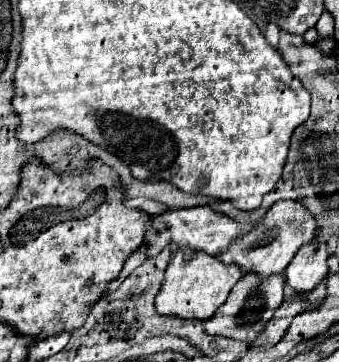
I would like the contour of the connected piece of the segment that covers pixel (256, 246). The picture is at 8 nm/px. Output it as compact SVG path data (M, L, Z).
M279 200L269 208L267 216L255 230L251 230L247 236L237 240L237 244L229 246L225 252L221 252L219 258L225 264L239 264L243 268L243 272L253 270L261 276L269 276L269 274L283 272L287 268L289 260L293 260L295 252L303 244L309 244L315 238L315 234L317 234L317 220L301 202Z

